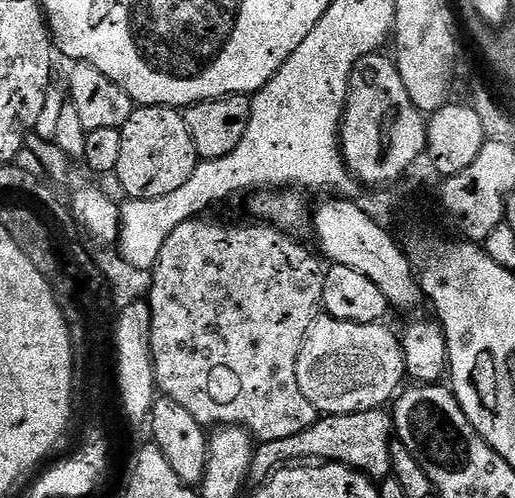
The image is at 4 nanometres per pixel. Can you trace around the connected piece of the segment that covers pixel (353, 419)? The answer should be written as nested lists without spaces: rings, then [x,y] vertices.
[[[383,409],[341,416],[324,416],[317,418],[314,426],[302,430],[302,434],[294,434],[294,438],[278,438],[278,442],[260,444],[252,453],[250,476],[253,481],[263,482],[277,468],[291,465],[293,462],[333,460],[335,463],[345,464],[347,468],[365,474],[374,482],[379,482],[392,473],[393,438],[394,425],[391,415]]]

